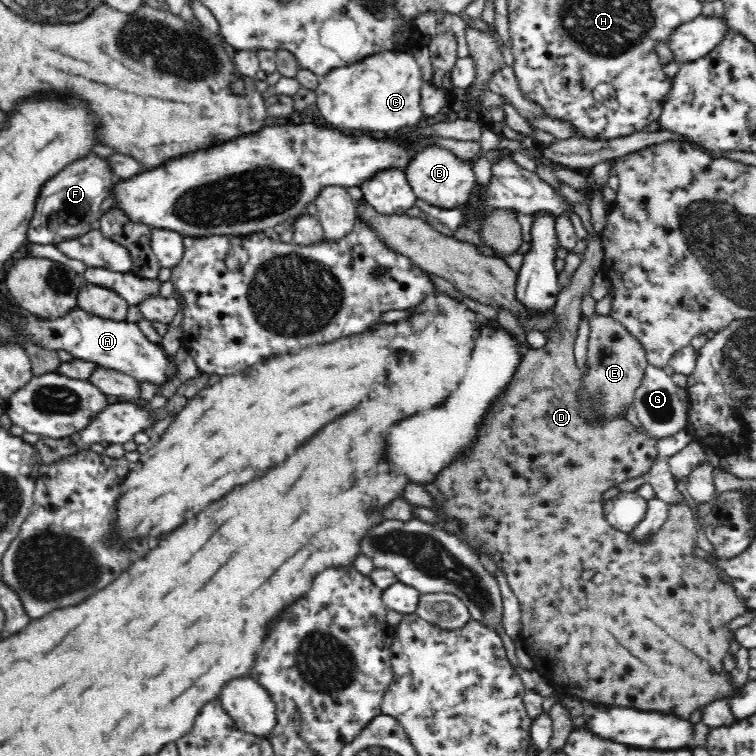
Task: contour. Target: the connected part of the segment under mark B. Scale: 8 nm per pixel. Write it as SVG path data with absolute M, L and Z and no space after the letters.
M432 145L432 148L422 150L422 154L414 157L414 162L410 162L406 176L408 182L412 184L413 192L418 199L422 199L432 206L439 208L457 208L462 204L467 204L474 194L474 184L477 183L476 174L470 161L458 158L453 152Z

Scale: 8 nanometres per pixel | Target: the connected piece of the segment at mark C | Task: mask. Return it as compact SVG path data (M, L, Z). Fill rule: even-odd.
M407 48L383 50L356 64L339 66L323 75L314 92L320 114L336 128L390 132L418 124L424 114L420 108L422 74L418 62Z

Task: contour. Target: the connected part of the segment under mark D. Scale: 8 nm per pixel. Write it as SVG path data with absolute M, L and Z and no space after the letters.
M590 237L588 248L584 250L584 260L570 278L570 284L562 287L557 294L554 304L559 316L561 326L552 338L539 349L530 349L522 356L516 365L512 378L504 385L490 402L488 410L481 415L481 421L477 427L474 438L436 475L435 486L444 494L444 502L440 502L442 508L436 510L435 514L440 519L436 525L448 533L458 535L460 539L474 545L479 554L489 554L496 562L498 568L504 572L507 583L512 592L519 600L521 614L520 638L530 648L536 648L540 656L548 656L554 660L560 660L564 668L562 682L556 685L559 691L570 696L580 696L580 699L589 701L594 705L608 705L614 707L630 708L638 711L670 714L682 720L690 720L691 714L698 713L706 706L717 701L728 701L740 693L743 686L736 685L731 672L724 668L724 658L730 650L730 642L734 640L734 630L730 628L730 622L738 616L748 612L748 604L738 596L732 583L724 582L720 576L720 570L716 564L708 562L706 558L698 556L699 549L697 539L696 523L693 511L688 504L668 504L668 516L664 520L662 528L653 536L640 540L632 533L619 531L614 528L604 515L604 492L640 475L646 475L655 466L660 458L659 438L652 436L644 430L638 429L623 415L588 415L584 417L583 409L590 408L586 402L586 383L584 383L584 371L576 366L574 359L574 340L580 322L581 302L584 296L592 292L592 282L595 274L602 272L604 262L604 250L598 237Z

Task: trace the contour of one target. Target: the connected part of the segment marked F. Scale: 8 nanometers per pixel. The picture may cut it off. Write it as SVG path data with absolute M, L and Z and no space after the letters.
M88 154L69 162L40 187L27 230L27 240L34 244L55 245L97 228L100 206L116 181L105 159L98 155Z

